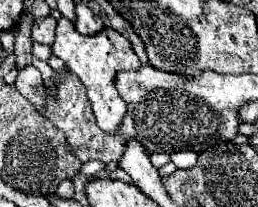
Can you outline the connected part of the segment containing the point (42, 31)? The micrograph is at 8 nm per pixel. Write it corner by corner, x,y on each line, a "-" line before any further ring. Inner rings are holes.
51,16
37,20
31,26
31,40
33,42
39,42
39,44
51,46
55,42
55,24
57,24
57,20
51,18

